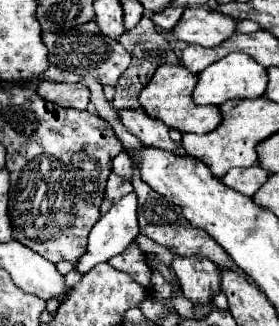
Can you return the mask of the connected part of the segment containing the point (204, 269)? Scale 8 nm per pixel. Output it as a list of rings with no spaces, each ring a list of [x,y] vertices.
[[[176,257],[172,267],[182,295],[192,303],[212,303],[220,293],[220,269],[206,257]]]

